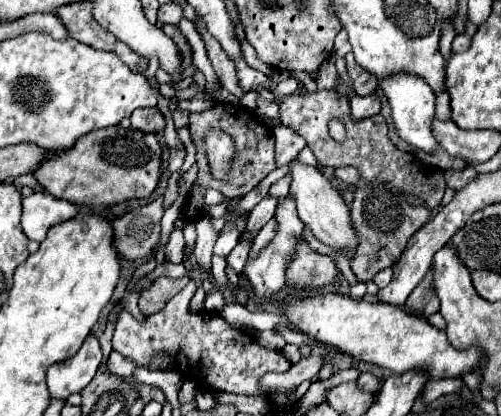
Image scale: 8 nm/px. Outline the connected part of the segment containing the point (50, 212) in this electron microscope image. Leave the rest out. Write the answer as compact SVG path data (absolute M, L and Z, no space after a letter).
M35 192L23 200L23 216L21 228L29 240L43 242L47 230L53 224L73 218L79 208L67 200L59 200L49 192Z

